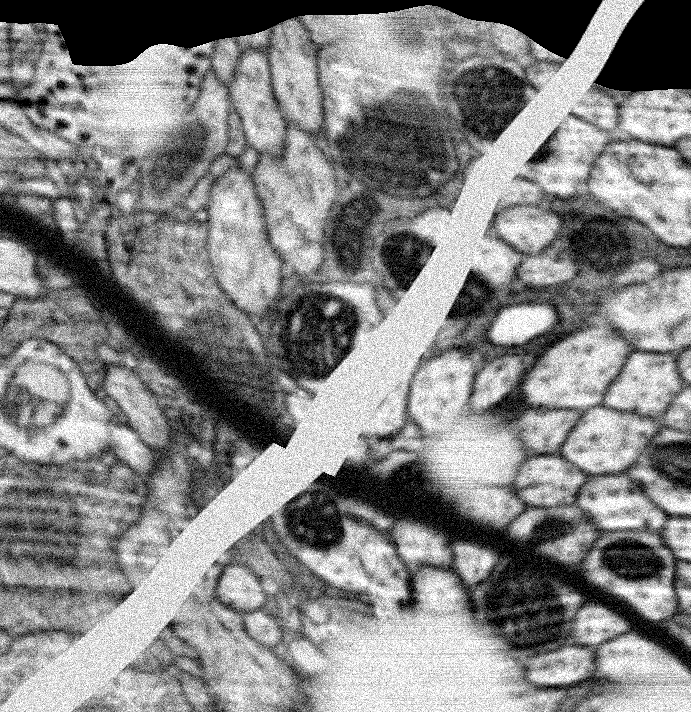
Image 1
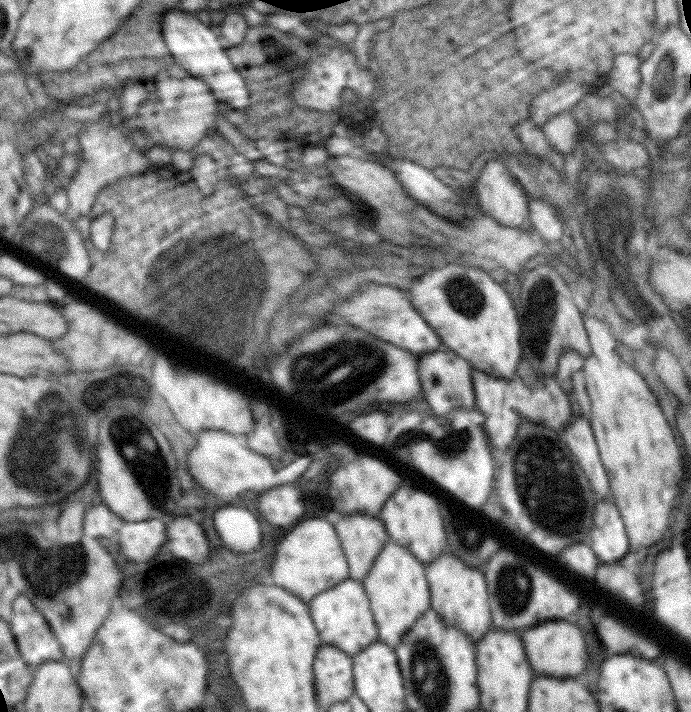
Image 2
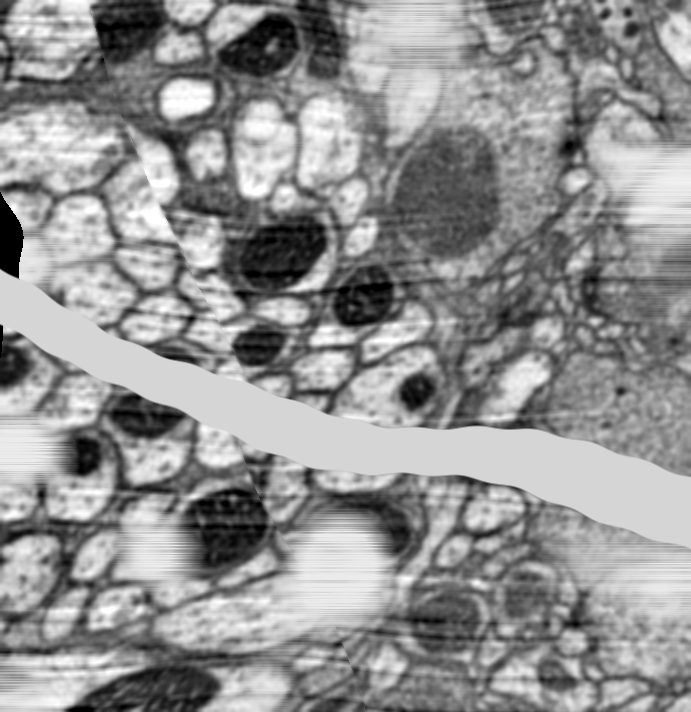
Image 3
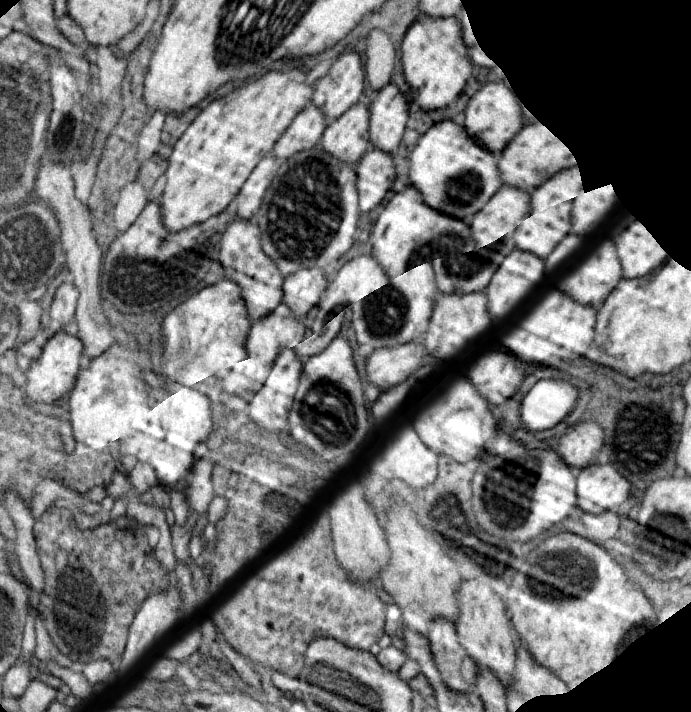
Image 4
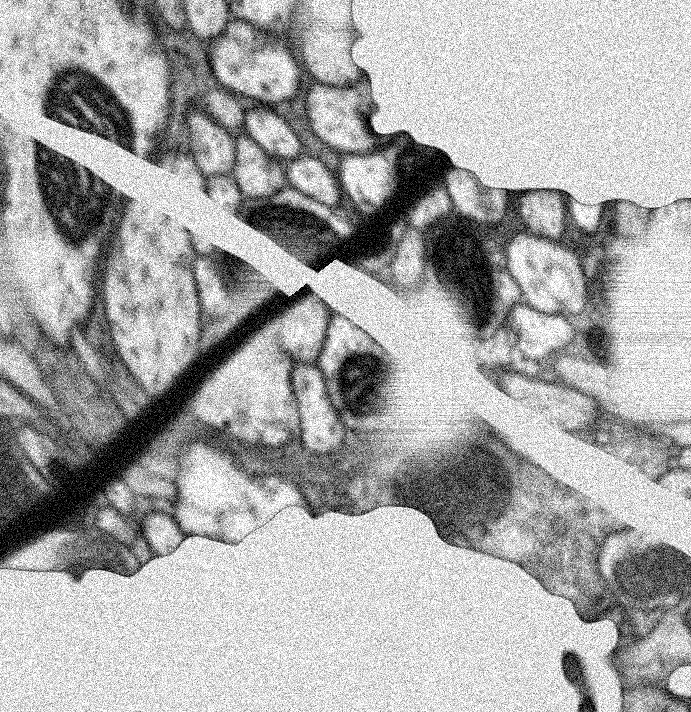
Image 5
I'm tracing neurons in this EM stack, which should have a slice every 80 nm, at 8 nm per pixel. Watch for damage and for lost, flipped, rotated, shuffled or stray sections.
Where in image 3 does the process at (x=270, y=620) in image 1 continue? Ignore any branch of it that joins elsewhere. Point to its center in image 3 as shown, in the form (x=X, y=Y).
(x=459, y=548)

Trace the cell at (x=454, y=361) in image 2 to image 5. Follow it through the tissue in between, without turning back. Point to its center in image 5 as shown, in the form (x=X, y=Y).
(x=304, y=319)

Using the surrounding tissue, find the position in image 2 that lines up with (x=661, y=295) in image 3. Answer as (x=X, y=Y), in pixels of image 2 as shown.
(x=313, y=76)

